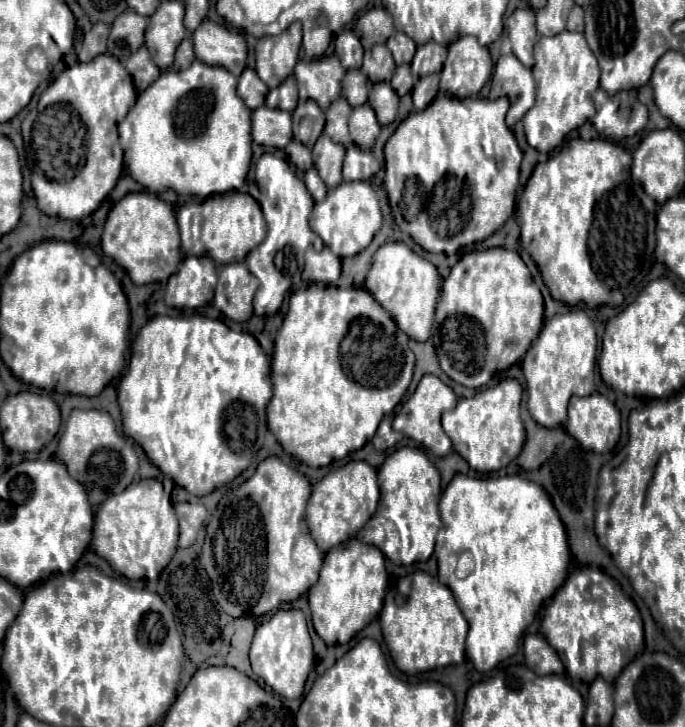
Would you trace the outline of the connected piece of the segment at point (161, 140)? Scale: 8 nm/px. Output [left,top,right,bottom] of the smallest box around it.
[125,61,251,199]

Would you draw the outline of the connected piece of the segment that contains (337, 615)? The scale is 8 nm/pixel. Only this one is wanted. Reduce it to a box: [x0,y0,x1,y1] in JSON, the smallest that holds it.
[309,539,387,645]

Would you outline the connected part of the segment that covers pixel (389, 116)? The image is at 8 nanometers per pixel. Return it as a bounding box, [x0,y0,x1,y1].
[369,83,399,125]

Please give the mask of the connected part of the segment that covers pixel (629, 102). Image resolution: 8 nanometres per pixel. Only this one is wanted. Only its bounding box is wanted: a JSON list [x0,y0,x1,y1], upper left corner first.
[591,89,649,139]

